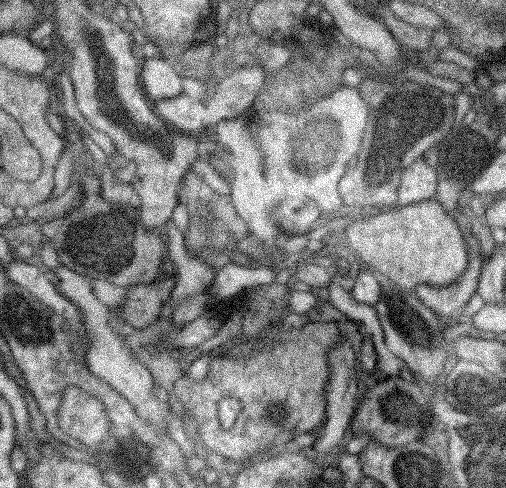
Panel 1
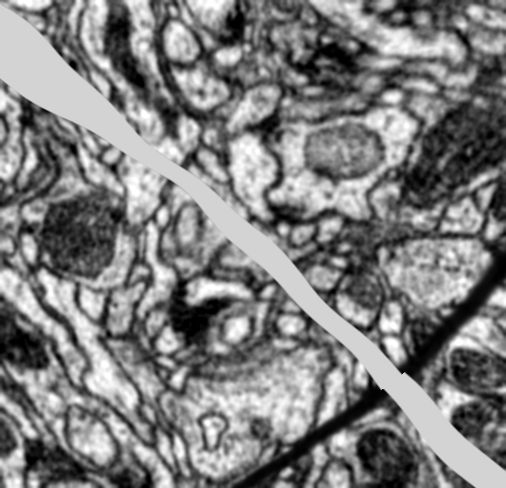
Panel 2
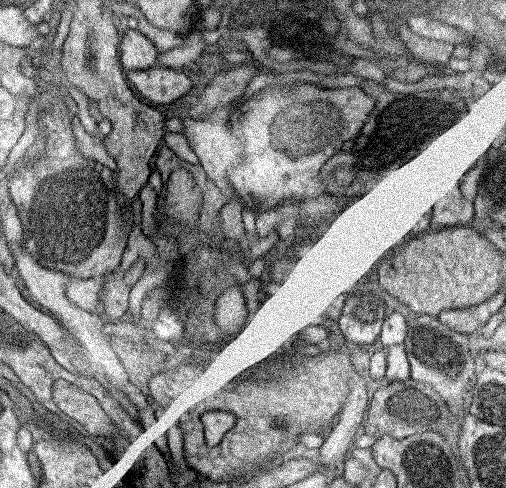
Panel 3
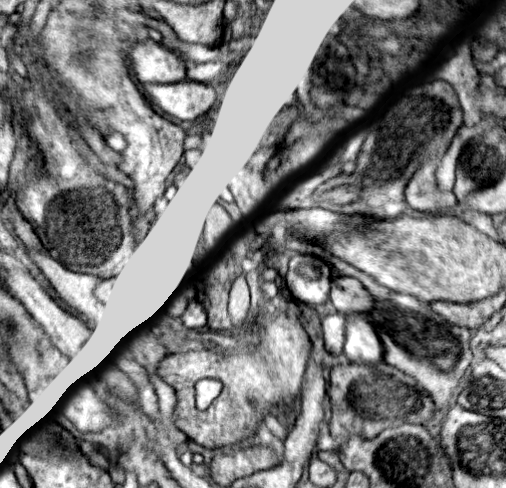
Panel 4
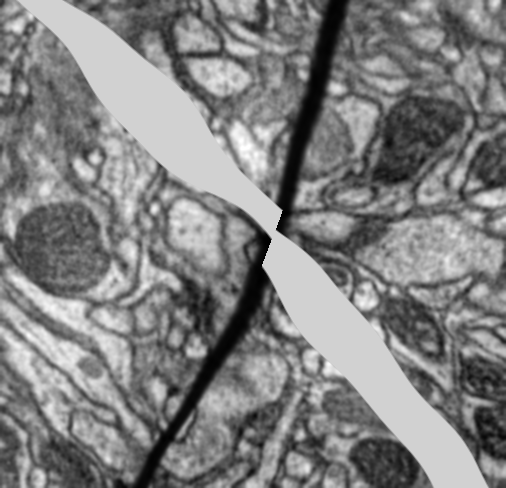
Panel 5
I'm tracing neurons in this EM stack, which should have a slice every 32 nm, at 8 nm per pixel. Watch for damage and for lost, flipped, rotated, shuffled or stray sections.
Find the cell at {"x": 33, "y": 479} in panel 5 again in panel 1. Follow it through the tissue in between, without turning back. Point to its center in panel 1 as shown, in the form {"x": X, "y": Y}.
{"x": 19, "y": 458}

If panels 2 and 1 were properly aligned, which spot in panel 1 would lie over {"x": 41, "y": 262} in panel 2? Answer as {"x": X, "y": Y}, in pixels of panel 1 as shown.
{"x": 60, "y": 262}

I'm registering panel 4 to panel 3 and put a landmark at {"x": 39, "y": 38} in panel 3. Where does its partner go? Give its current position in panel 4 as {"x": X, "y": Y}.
{"x": 12, "y": 28}

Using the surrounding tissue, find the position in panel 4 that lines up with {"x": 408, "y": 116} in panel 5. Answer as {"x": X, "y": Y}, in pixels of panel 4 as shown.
{"x": 399, "y": 114}

